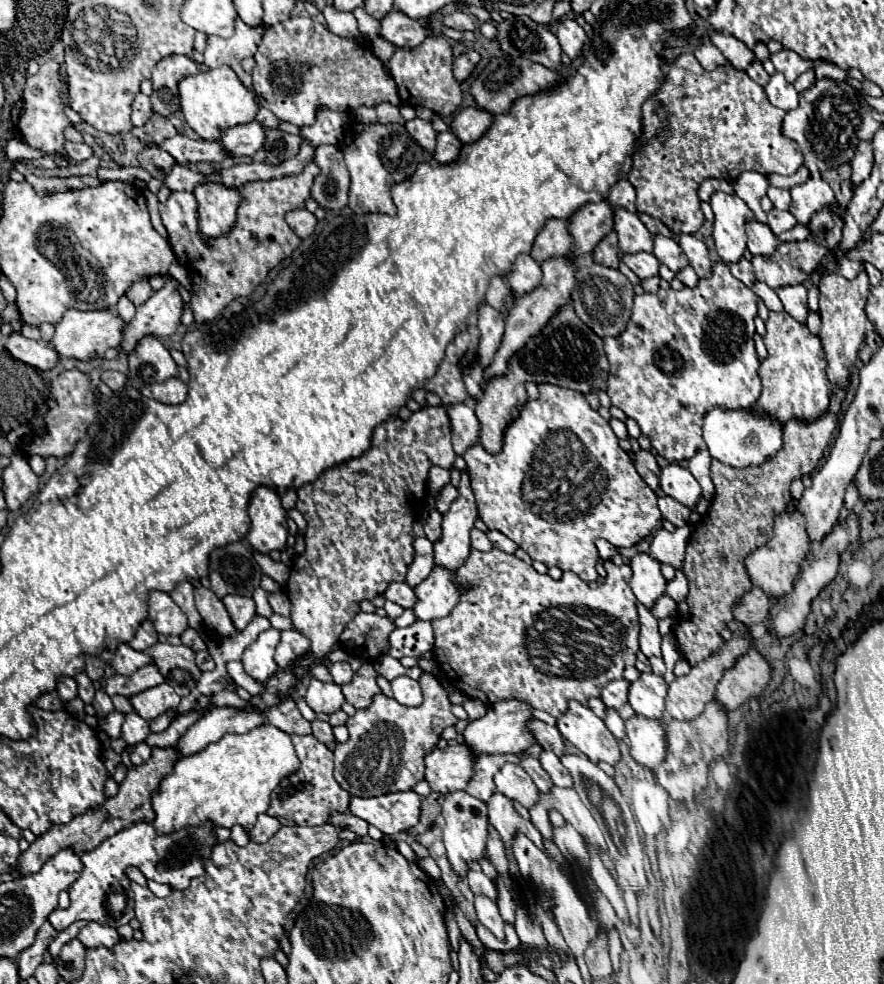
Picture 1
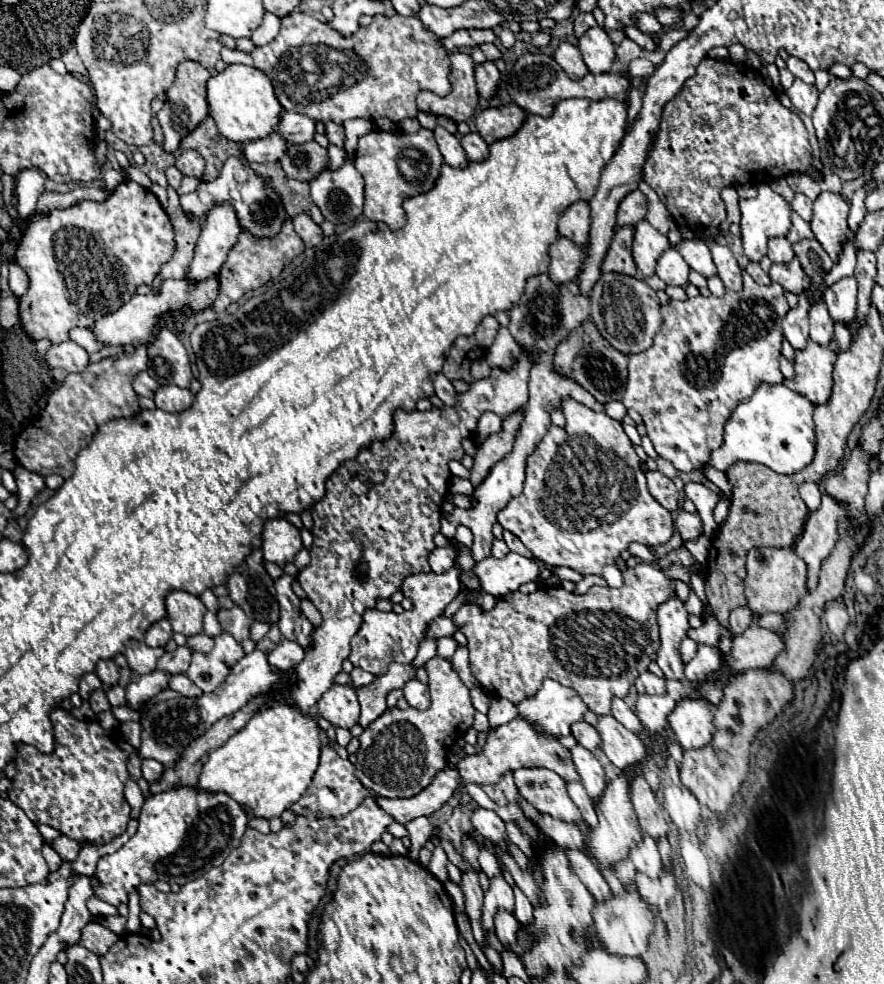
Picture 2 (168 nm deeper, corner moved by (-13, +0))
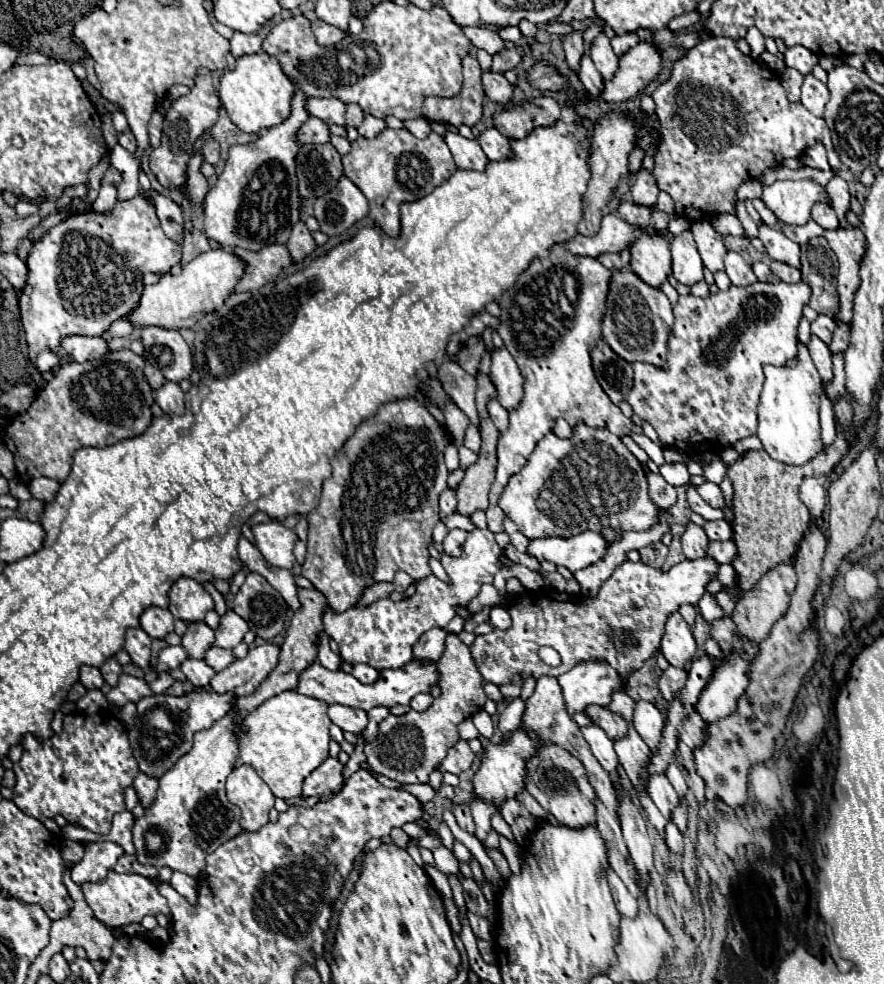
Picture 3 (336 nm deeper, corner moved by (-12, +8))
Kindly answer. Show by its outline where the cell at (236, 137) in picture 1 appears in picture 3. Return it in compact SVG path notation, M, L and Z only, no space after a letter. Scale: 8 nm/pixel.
M307 99L311 117L321 117L325 123L345 123L345 103L339 99Z

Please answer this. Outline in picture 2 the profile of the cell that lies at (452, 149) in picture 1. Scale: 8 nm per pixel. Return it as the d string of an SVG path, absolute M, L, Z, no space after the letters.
M478 133L464 135L462 147L464 147L470 161L484 161L488 157L488 143Z

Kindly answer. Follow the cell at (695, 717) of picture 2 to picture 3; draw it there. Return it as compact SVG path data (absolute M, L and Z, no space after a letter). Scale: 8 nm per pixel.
M737 651L731 653L725 665L715 669L713 679L703 689L695 705L695 711L707 725L735 711L737 699L747 687L747 669L749 661L745 661Z

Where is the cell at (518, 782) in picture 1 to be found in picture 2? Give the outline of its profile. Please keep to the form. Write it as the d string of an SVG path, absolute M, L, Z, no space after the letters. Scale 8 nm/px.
M522 767L514 771L514 781L520 795L532 803L540 813L548 813L554 819L584 827L582 813L566 791L566 781L544 767Z

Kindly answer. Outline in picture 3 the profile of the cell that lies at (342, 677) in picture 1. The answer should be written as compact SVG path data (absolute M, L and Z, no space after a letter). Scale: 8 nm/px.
M355 665L353 667L353 677L359 679L361 683L373 683L373 681L377 681L379 671L373 669L371 665Z

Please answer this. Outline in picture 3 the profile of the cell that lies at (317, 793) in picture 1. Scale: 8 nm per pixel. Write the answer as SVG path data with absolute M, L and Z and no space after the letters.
M327 757L303 783L303 797L319 797L321 801L333 799L343 783L343 769L345 765L339 761L339 757Z

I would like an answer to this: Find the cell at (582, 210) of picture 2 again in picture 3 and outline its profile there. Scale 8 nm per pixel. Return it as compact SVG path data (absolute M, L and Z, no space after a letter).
M615 113L605 115L601 121L597 121L593 125L593 153L591 153L591 177L587 183L587 191L583 195L583 219L577 227L577 231L581 235L595 235L595 225L597 225L597 217L599 223L605 215L615 213L621 199L625 197L625 193L629 191L631 185L631 175L627 171L627 155L631 151L631 145L635 141L635 133L637 127L633 123L633 119L629 117L621 117Z

